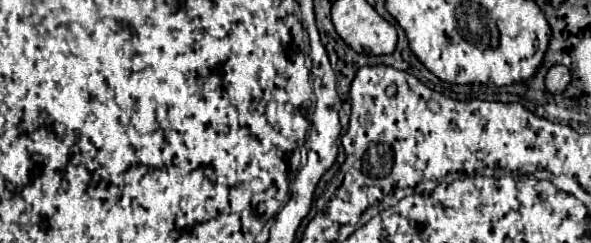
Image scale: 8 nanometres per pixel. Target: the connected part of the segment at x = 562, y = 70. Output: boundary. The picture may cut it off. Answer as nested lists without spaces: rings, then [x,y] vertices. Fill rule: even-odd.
[[[552,65],[548,69],[548,73],[544,75],[544,83],[546,83],[546,91],[552,93],[552,95],[558,95],[558,93],[564,93],[566,85],[570,83],[570,71],[566,65]]]

